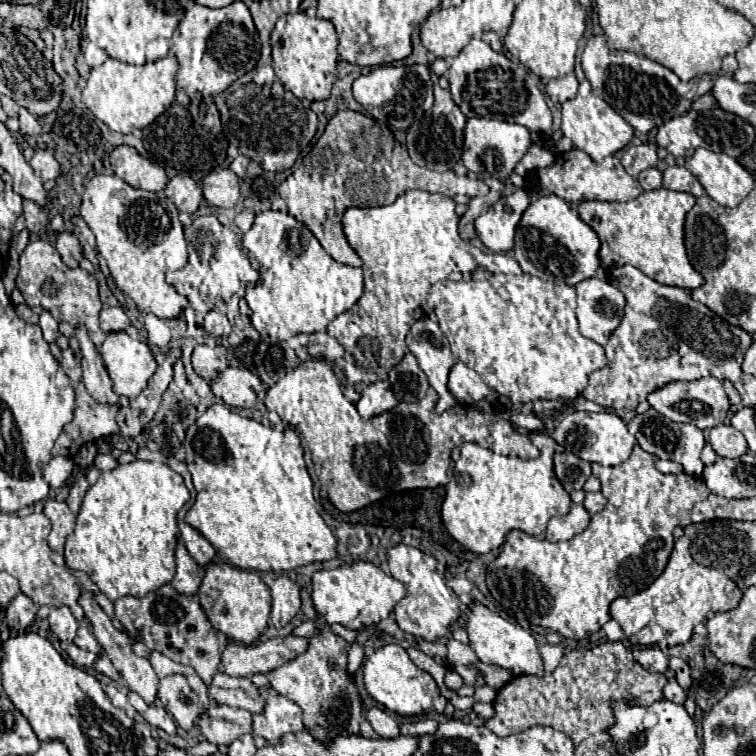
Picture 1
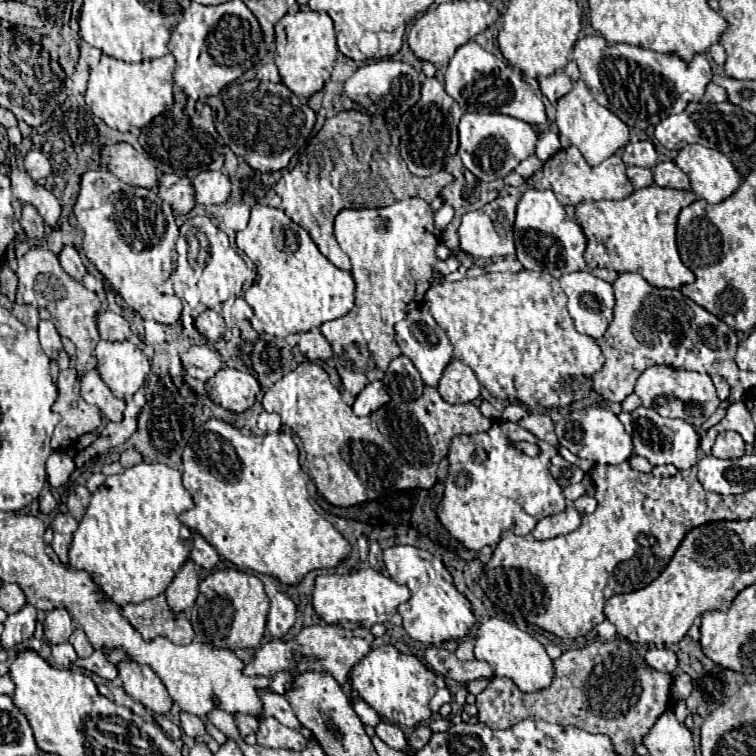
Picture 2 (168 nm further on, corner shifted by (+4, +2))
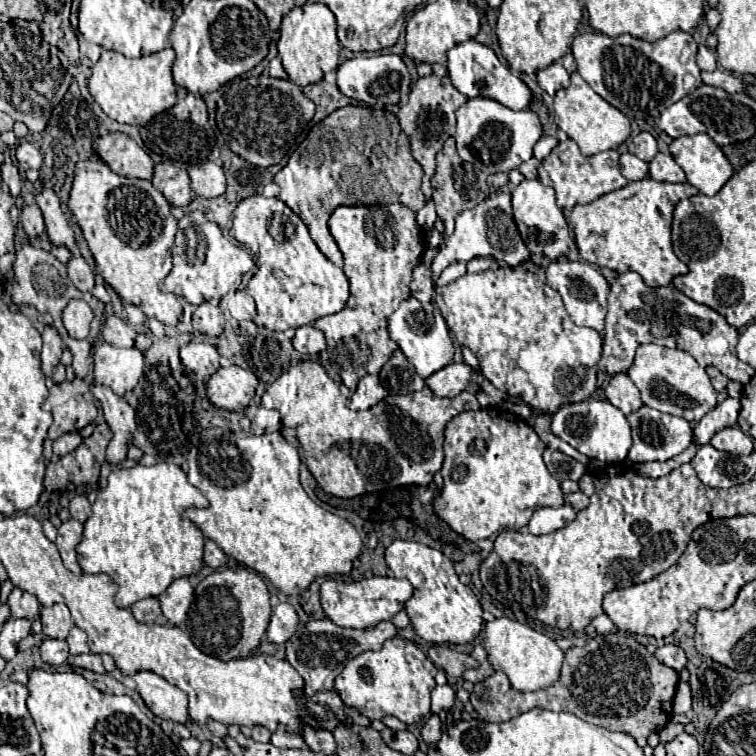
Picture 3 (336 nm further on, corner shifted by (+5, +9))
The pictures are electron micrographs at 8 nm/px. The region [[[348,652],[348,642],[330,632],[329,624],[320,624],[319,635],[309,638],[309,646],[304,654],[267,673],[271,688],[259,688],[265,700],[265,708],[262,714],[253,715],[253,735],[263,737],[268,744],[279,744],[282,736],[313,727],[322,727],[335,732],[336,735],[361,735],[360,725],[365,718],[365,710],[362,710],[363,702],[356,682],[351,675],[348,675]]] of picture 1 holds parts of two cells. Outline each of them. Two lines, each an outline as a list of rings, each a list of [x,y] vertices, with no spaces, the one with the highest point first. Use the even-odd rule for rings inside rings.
[[[329,624],[319,625],[319,635],[309,638],[306,652],[267,673],[270,690],[291,699],[302,710],[304,728],[322,727],[336,735],[361,735],[360,725],[365,718],[361,695],[353,677],[348,675],[349,644],[330,632]]]
[[[259,688],[265,700],[264,712],[253,715],[253,735],[263,737],[268,744],[279,744],[281,737],[303,731],[302,710],[296,703],[269,688]]]

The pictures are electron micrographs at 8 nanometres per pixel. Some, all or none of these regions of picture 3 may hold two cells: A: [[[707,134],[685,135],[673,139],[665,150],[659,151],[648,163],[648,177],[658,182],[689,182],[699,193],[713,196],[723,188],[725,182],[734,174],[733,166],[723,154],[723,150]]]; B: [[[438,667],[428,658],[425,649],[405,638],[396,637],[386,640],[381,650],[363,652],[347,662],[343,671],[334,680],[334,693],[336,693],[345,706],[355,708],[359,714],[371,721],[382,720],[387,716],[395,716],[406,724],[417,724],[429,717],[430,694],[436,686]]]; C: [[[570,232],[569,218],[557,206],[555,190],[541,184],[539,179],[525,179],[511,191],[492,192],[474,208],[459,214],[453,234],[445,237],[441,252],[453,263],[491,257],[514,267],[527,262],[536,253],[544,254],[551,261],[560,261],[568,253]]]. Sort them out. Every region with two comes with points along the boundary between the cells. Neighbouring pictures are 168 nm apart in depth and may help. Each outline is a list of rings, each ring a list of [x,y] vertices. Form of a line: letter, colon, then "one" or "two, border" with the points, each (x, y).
A: two, border (666, 151), (680, 167), (686, 181)
B: one
C: two, border (511, 191), (512, 218), (522, 241), (531, 255)

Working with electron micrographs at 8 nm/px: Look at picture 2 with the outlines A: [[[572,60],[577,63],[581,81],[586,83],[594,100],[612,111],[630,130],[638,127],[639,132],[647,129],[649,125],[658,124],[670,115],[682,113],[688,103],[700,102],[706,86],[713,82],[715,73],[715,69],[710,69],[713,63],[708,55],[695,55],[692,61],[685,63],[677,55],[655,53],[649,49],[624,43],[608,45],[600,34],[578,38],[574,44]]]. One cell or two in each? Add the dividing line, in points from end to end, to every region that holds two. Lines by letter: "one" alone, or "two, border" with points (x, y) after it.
A: one

